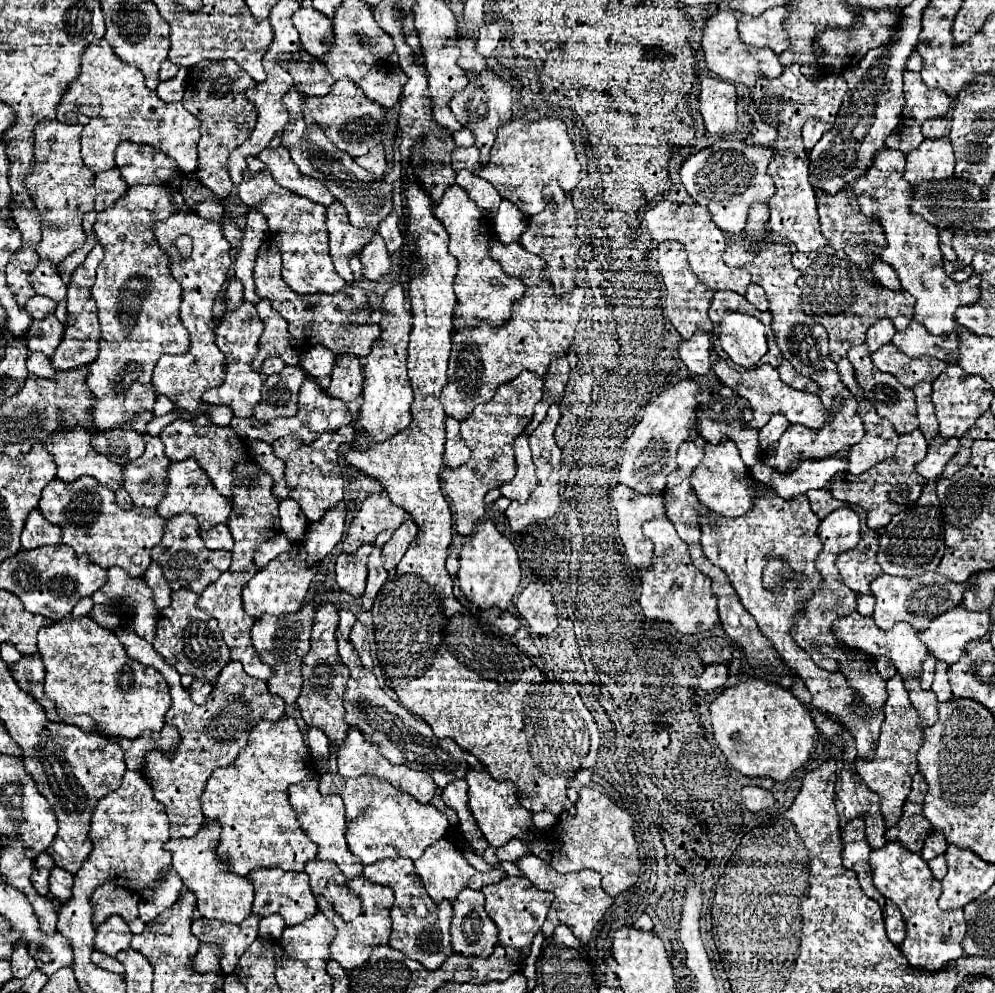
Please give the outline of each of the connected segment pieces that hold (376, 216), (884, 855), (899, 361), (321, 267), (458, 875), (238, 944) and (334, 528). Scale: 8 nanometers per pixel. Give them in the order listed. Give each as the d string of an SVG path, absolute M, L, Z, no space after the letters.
M292 87L282 103L290 113L290 121L282 133L282 145L290 151L292 161L298 165L298 169L304 175L310 175L314 179L318 179L320 183L324 183L328 187L328 191L344 203L350 223L352 225L366 225L366 227L378 227L380 219L388 217L388 211L392 211L392 185L384 183L384 181L376 181L368 175L368 171L364 171L362 167L358 167L354 163L354 159L340 151L326 135L324 129L320 129L316 123L312 127L306 125L304 115L302 115L302 103L304 103L306 95L300 93L296 87Z
M886 843L880 851L870 853L870 867L874 875L876 889L888 897L894 905L898 905L904 923L906 923L906 939L900 945L900 951L906 955L912 967L924 971L938 971L948 961L954 961L964 955L962 939L966 935L966 919L964 911L942 911L938 907L940 897L940 881L932 877L928 863L920 855L910 855L898 843Z
M892 343L880 347L880 351L872 353L872 363L880 371L892 373L894 377L898 377L898 381L904 387L914 387L920 381L934 383L938 379L938 375L948 367L948 363L944 363L940 359L932 359L932 357L912 359L912 357L896 351L896 347L892 347Z
M248 157L246 171L242 173L242 183L238 185L238 197L244 205L258 209L268 219L270 237L276 239L282 253L282 279L296 293L336 293L346 287L334 271L334 263L328 255L328 231L326 231L326 207L318 205L306 197L300 197L288 189L282 189L274 179L270 169L258 159Z
M442 839L442 841L436 841L432 847L428 847L428 849L424 851L424 855L414 861L414 865L416 865L416 871L418 871L420 879L422 879L422 883L424 883L426 891L428 891L428 895L430 895L436 903L438 903L440 899L454 901L456 895L458 895L462 889L466 889L466 887L470 887L470 889L482 889L482 887L486 887L486 885L490 885L490 883L496 883L498 879L504 879L504 875L506 875L506 871L504 871L500 865L496 865L492 871L486 871L486 873L474 869L474 867L464 859L464 855L462 855L460 851L456 851L456 847L452 847L452 843L448 843L448 841L444 841L444 839Z
M250 915L242 923L224 923L210 919L196 919L192 923L192 933L200 941L210 941L222 947L222 971L228 975L234 971L240 955L254 943L258 937L260 915Z
M340 501L336 507L328 509L320 521L308 523L308 531L304 535L304 547L308 553L308 561L322 561L344 537L344 521L346 521L346 503Z

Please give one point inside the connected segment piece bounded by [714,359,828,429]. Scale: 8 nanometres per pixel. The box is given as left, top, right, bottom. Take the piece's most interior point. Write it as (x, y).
(761, 385)

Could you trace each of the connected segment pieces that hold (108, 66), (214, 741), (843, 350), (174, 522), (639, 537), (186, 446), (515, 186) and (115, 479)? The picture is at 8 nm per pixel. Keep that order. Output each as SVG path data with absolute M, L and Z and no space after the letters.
M96 39L86 47L82 71L76 83L64 93L58 109L58 121L82 125L81 156L92 173L114 169L114 151L122 141L134 141L156 147L172 157L180 171L196 171L196 143L200 139L200 119L186 111L182 103L166 103L156 91L144 85L138 67L120 61L106 39Z
M122 627L116 631L116 637L124 645L128 657L140 661L142 665L152 665L156 671L164 675L164 679L170 685L174 711L168 709L166 713L166 725L176 727L180 733L180 745L174 753L164 751L148 751L144 757L144 767L140 773L148 781L148 785L154 791L154 797L166 807L168 819L170 819L170 835L176 837L192 837L198 827L204 823L200 797L204 793L206 781L212 775L214 769L228 767L236 761L238 753L248 745L248 735L260 721L276 723L284 715L284 701L268 691L268 683L260 679L252 679L244 673L242 665L238 661L230 661L218 675L214 689L210 697L206 699L206 705L192 703L188 691L180 687L172 687L172 681L180 681L174 667L168 667L164 659L154 651L150 643L140 639L132 627Z
M822 247L814 253L794 253L794 267L802 273L802 303L804 311L812 315L812 319L826 327L830 341L830 357L832 361L840 361L846 357L852 345L864 343L864 335L868 327L872 327L878 319L892 319L896 329L908 327L912 321L914 299L906 291L890 291L880 283L868 281L860 267L854 267L844 251L836 251L830 247Z
M174 515L166 523L162 541L152 549L152 559L162 567L164 579L172 591L190 589L194 593L204 591L204 587L220 577L230 567L230 551L210 551L198 535L198 525L192 515Z
M618 483L612 489L612 507L616 507L616 535L620 535L620 543L624 543L624 555L628 555L628 563L632 563L632 567L636 567L636 571L652 567L652 555L654 555L652 549L654 549L654 545L652 545L650 539L644 537L642 523L654 518L665 517L666 507L664 507L663 493L636 497L634 489L630 489L624 483Z
M196 417L194 421L184 421L178 419L170 425L166 425L160 433L164 447L166 447L166 457L168 459L188 459L194 457L198 461L198 465L206 471L206 475L210 477L214 489L226 497L230 501L230 505L234 505L234 481L236 481L236 465L238 463L246 463L248 461L248 449L244 439L240 439L232 427L224 427L220 431L212 431L212 427L208 427L208 419Z
M514 117L500 127L498 139L490 153L490 161L484 167L480 161L480 151L473 145L469 148L456 147L452 151L452 169L454 171L466 169L473 174L476 171L478 177L490 181L498 189L500 197L512 201L526 217L532 217L544 209L542 189L552 179L556 179L566 193L572 193L578 187L582 171L564 121L560 119L524 121Z
M64 427L64 429L52 431L44 439L44 447L52 455L56 467L58 467L58 479L64 481L64 483L72 483L82 475L90 475L100 485L104 485L104 487L108 487L112 491L118 491L124 485L124 475L122 475L124 467L116 465L116 463L110 463L108 457L104 457L104 455L98 455L92 449L90 441L92 441L92 433L88 433L84 427Z

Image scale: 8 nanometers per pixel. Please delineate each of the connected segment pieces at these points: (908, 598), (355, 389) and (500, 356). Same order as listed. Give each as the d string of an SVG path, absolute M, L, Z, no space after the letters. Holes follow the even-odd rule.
M882 573L870 585L872 595L876 597L872 619L880 629L890 629L898 621L908 621L914 629L922 629L922 625L960 605L964 599L964 591L968 591L968 587L972 587L972 579L956 583L940 573L926 573L918 577L892 577Z
M336 355L336 365L332 369L332 383L326 389L328 395L352 403L356 401L366 385L366 375L362 363L356 355Z
M492 235L488 251L492 253L492 259L496 259L508 275L520 275L520 279L526 285L526 293L522 299L514 301L512 315L502 327L492 327L488 325L488 321L482 321L480 327L462 327L460 331L454 331L452 355L448 365L448 383L440 393L440 401L444 405L444 411L458 421L468 417L476 405L492 399L496 387L500 383L512 381L520 371L528 369L542 377L548 371L552 357L558 357L570 349L572 339L580 335L582 319L592 319L594 309L592 291L588 293L575 283L568 283L566 291L558 285L556 289L552 289L552 285L540 275L544 261L540 261L536 255L526 253L520 243L506 245L498 241L496 235ZM478 361L482 363L480 383Z

